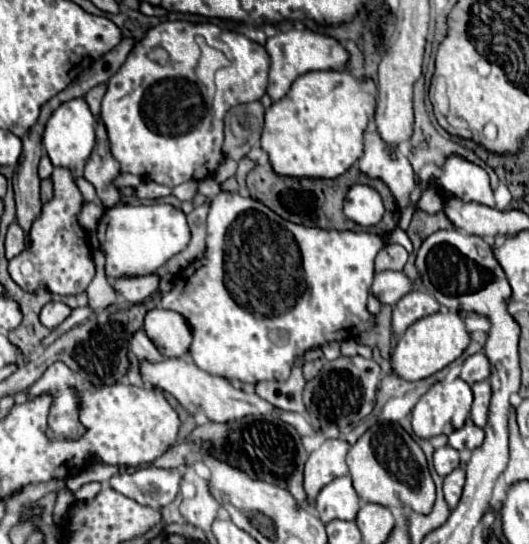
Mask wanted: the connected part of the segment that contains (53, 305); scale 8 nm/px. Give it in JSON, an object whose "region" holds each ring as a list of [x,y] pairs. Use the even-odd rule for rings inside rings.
{"region":[[[50,301],[44,309],[42,309],[42,315],[40,315],[40,319],[42,319],[42,323],[46,325],[46,327],[50,327],[50,329],[54,329],[54,327],[58,327],[68,315],[72,313],[72,309],[66,305],[66,303],[60,303],[60,301]]]}

